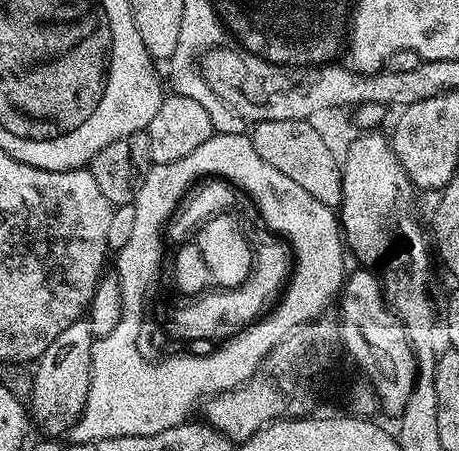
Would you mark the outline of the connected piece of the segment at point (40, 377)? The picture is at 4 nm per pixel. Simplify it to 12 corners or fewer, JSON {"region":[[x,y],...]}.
{"region":[[69,325],[36,359],[31,418],[68,435],[85,412],[95,335]]}

